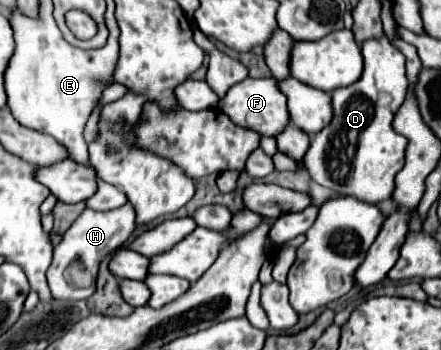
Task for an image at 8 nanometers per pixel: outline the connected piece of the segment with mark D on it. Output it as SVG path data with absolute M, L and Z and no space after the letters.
M387 35L367 39L361 45L365 69L363 77L332 93L333 121L319 133L311 135L311 147L303 163L315 183L341 195L353 195L359 201L377 205L391 199L395 191L395 175L403 169L403 153L407 139L393 131L391 121L405 99L407 77L405 57L395 49Z

